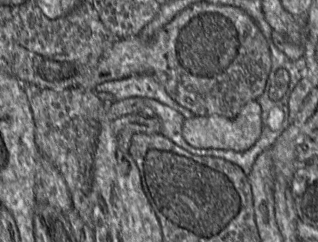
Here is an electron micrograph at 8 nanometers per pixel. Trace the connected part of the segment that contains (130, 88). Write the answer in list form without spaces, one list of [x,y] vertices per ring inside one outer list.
[[[135,74],[119,80],[106,81],[97,85],[95,91],[112,94],[114,101],[130,97],[152,98],[175,109],[185,119],[195,116],[189,109],[177,103],[152,74]]]

